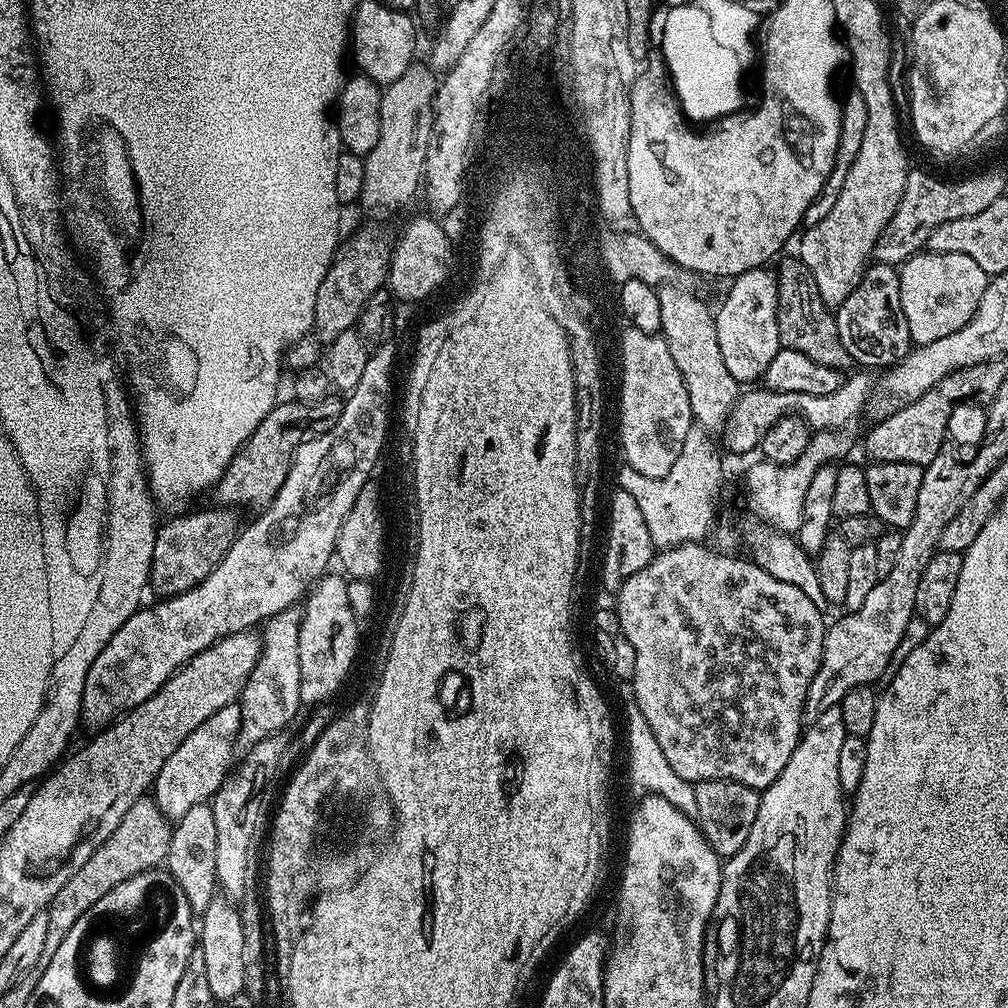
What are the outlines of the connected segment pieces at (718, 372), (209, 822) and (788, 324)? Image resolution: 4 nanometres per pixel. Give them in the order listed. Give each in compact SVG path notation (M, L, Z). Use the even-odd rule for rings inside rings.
M677 284L659 285L658 307L662 310L660 332L666 346L670 346L670 358L674 358L674 366L678 366L684 379L693 421L705 430L719 429L728 421L732 407L736 405L738 381L732 377L730 370L726 370L726 362L722 362L713 309L708 309L696 294Z
M209 803L192 806L180 820L175 821L168 847L166 871L171 883L176 883L178 891L186 894L186 902L190 902L193 913L204 913L211 900L218 896L214 866L217 847L218 829L214 826L214 814Z
M795 255L787 256L779 261L780 268L775 269L781 348L798 350L798 354L806 354L806 358L814 358L814 362L822 362L824 366L851 369L854 361L846 346L842 346L842 338L838 338L836 317L833 309L822 302L822 294L818 294L818 285L814 283L814 274L810 274L808 267Z

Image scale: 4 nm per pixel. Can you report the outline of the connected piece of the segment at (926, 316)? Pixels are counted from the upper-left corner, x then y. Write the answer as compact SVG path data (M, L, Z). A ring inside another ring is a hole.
M921 251L899 265L902 314L906 314L906 326L910 326L913 345L938 342L946 334L962 330L978 310L982 294L990 277L966 254Z

